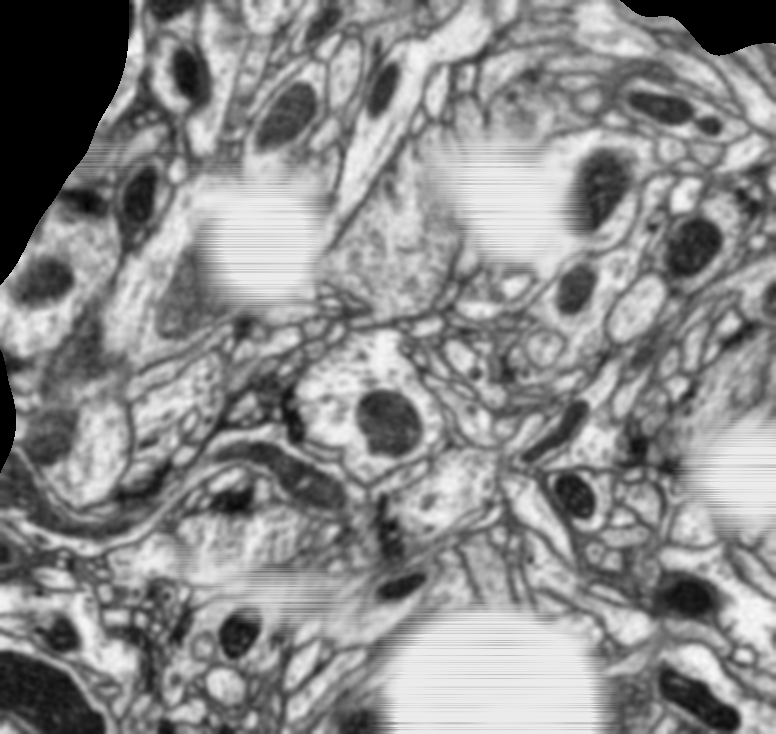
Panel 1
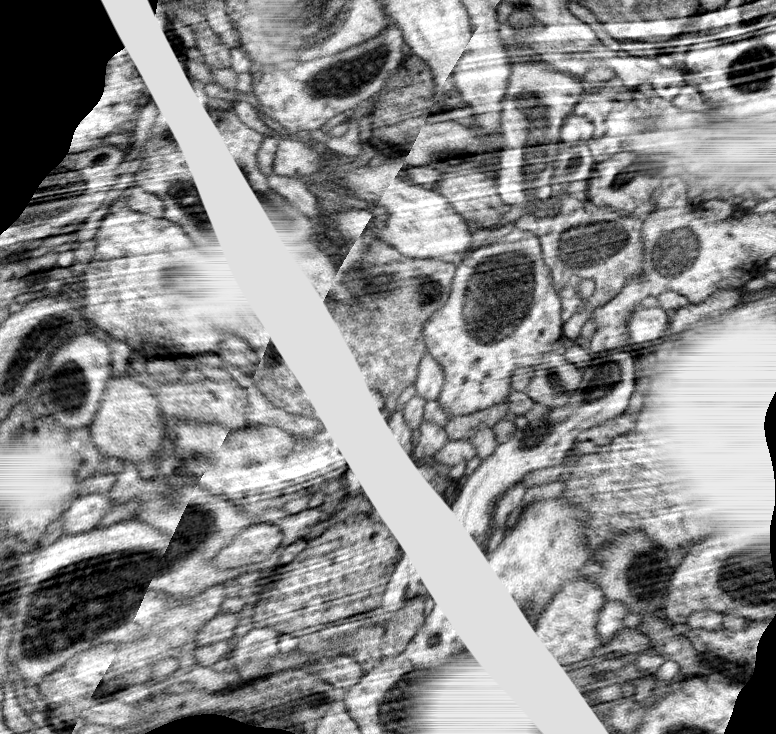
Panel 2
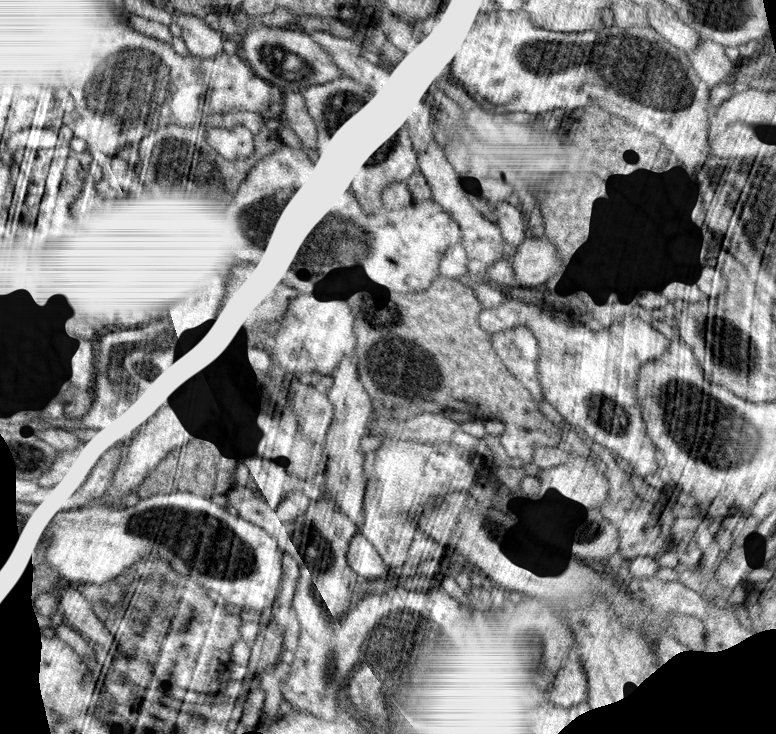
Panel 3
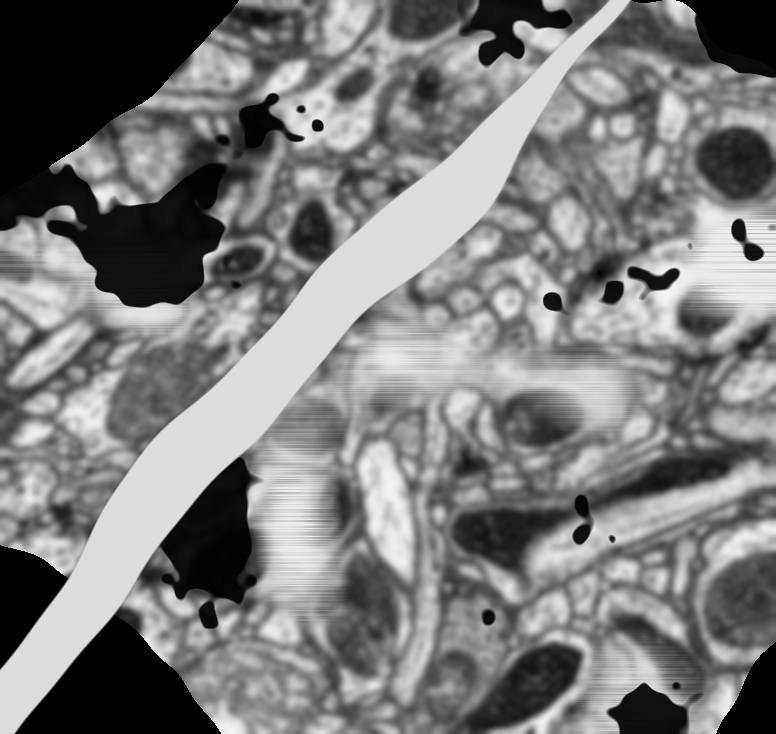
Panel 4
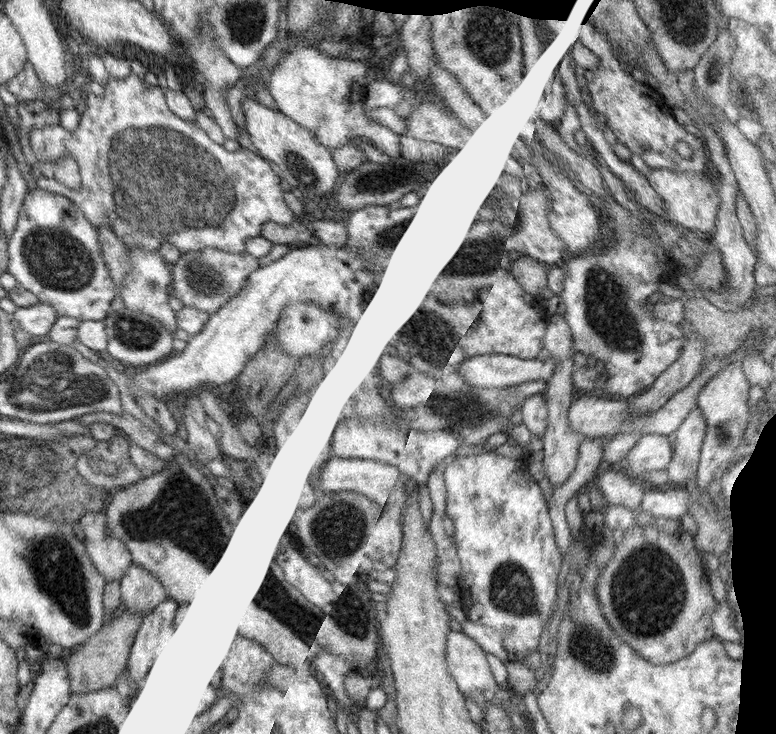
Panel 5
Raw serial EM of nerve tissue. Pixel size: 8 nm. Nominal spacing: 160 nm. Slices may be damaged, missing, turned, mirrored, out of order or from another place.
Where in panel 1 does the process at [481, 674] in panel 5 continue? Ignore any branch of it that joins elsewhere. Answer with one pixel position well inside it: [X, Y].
[635, 312]

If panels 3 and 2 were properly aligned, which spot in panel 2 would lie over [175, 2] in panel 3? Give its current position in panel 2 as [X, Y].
[706, 325]

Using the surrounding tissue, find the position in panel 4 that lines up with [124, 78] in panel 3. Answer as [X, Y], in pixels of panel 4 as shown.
[145, 387]

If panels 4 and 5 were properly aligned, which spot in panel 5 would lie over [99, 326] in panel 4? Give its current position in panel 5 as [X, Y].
[204, 79]

